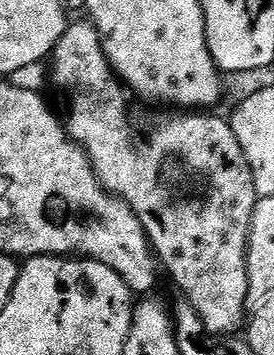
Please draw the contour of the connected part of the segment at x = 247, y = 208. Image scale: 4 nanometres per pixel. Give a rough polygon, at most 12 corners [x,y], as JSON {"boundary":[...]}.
{"boundary":[[89,20],[52,77],[207,333],[248,317],[258,202],[229,120],[134,122]]}

